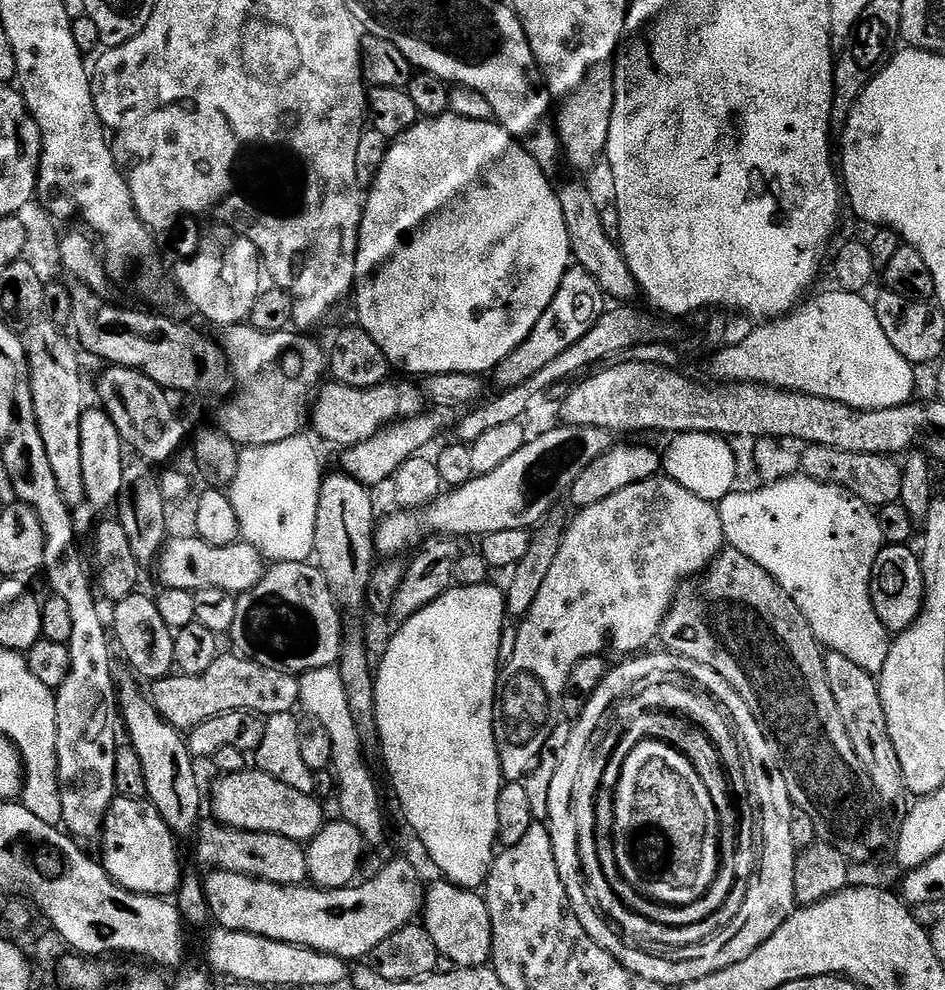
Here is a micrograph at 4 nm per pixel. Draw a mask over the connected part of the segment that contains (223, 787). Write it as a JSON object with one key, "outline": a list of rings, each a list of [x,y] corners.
{"outline":[[[245,770],[238,773],[221,775],[220,781],[212,788],[212,812],[225,828],[235,828],[238,832],[265,832],[266,834],[282,834],[282,838],[294,838],[301,842],[311,842],[320,833],[326,823],[324,808],[311,796],[308,790],[294,790],[259,770]]]}

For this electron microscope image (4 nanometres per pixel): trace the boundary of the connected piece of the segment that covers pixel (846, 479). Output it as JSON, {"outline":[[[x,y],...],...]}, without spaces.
{"outline":[[[809,444],[803,449],[805,452],[798,456],[798,468],[803,475],[811,480],[818,480],[823,484],[836,484],[853,492],[862,502],[866,502],[873,509],[879,510],[884,505],[894,504],[900,498],[901,465],[895,464],[895,459],[884,454],[871,452],[851,452],[838,450],[834,446]]]}

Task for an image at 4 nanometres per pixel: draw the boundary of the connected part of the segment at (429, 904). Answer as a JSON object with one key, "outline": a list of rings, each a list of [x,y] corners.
{"outline":[[[440,878],[440,881],[437,884],[428,884],[425,894],[424,894],[424,902],[422,905],[422,926],[428,933],[430,934],[430,938],[434,938],[434,946],[440,952],[441,957],[445,961],[449,960],[449,965],[455,966],[457,968],[483,968],[485,965],[491,961],[492,958],[492,928],[491,928],[491,918],[490,918],[490,910],[487,908],[487,902],[485,897],[481,895],[478,891],[471,892],[471,887],[461,886],[459,883],[453,882],[447,878]]]}

